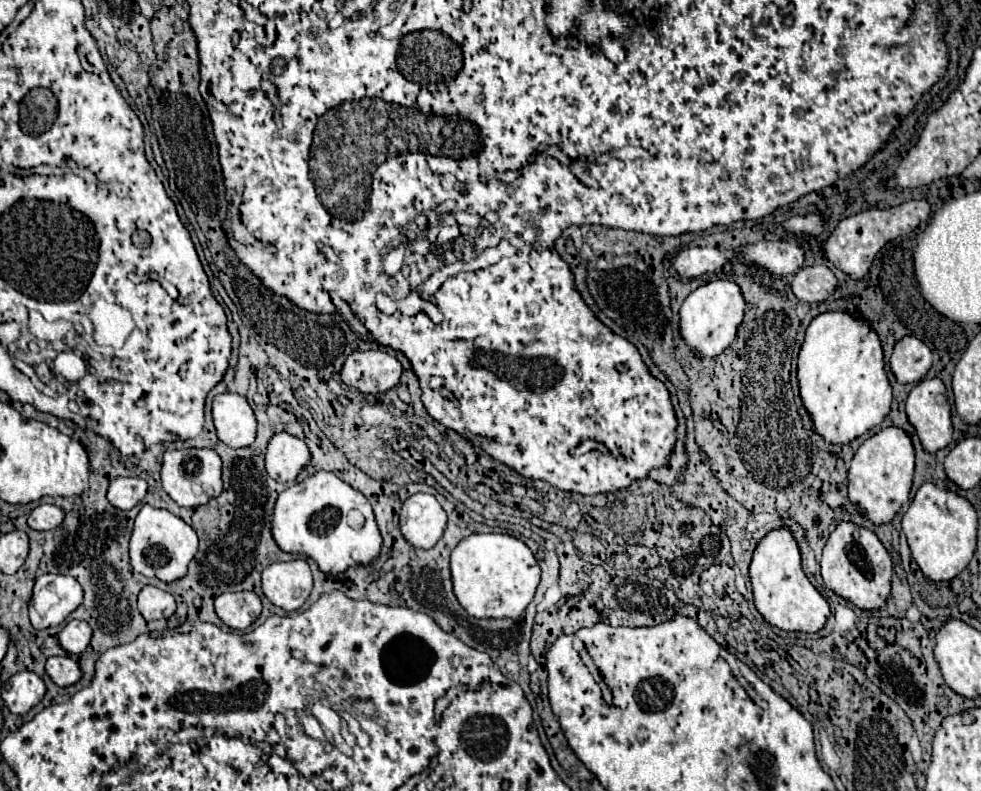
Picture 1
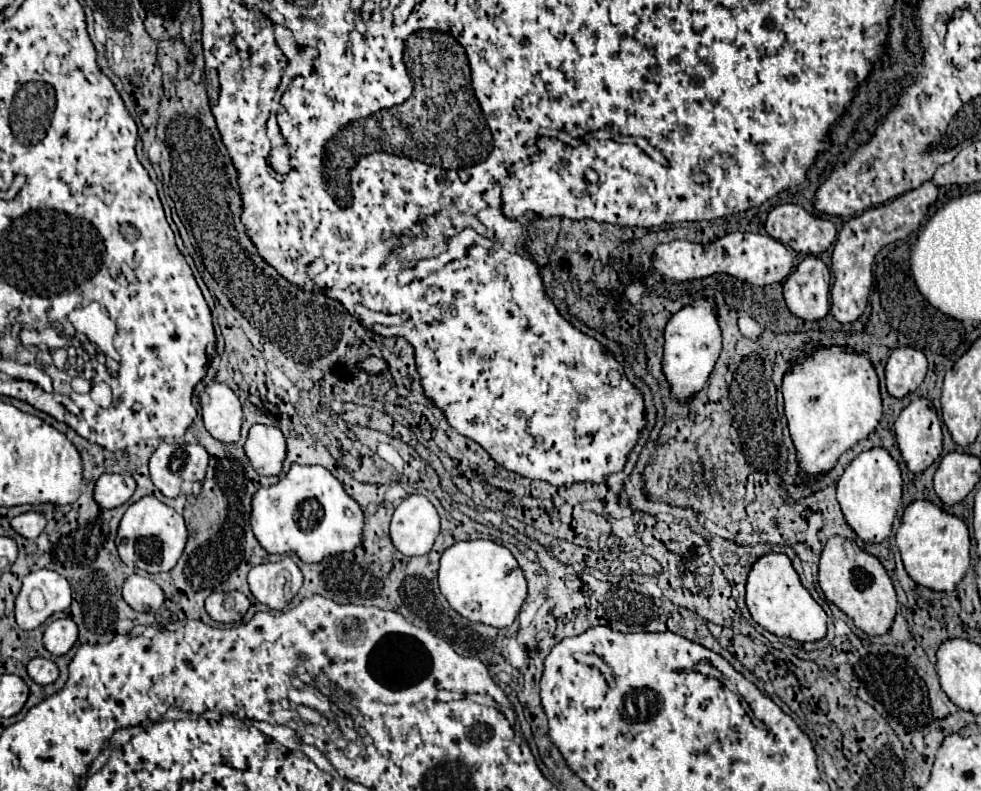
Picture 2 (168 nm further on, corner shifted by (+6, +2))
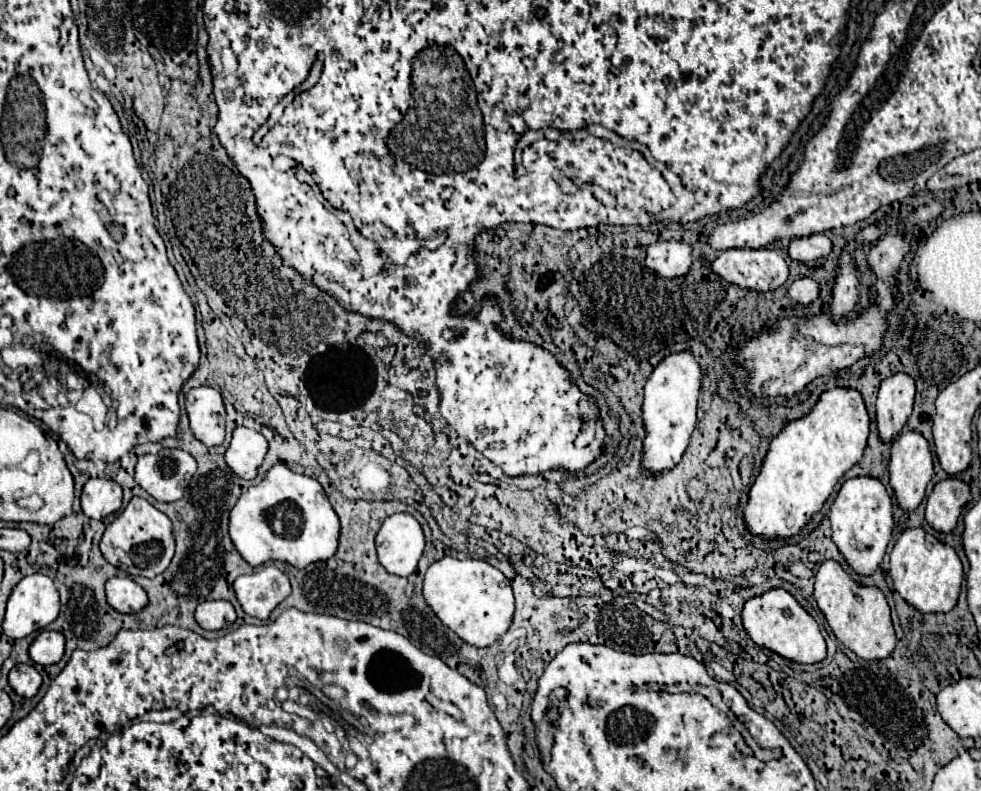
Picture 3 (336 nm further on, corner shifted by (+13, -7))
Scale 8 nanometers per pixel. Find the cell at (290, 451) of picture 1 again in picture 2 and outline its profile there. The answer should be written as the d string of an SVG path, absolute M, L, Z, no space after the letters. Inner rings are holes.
M264 424L252 426L244 450L260 476L278 476L282 472L286 458L286 438L280 428Z

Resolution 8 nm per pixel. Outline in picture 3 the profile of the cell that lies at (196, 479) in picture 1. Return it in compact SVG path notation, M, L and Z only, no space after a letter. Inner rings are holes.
M163 449L157 455L141 455L135 465L135 481L157 501L181 499L197 469L195 459L183 449Z

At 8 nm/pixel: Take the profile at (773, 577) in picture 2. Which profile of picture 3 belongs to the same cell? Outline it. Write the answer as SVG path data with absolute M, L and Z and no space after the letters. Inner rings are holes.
M771 589L749 599L743 607L743 627L759 647L765 647L789 661L819 663L827 655L825 639L821 637L817 621L783 589Z

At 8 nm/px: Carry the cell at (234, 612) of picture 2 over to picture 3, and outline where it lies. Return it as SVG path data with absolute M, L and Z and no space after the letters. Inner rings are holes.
M203 601L197 605L195 619L203 629L225 629L235 623L235 609L229 601Z

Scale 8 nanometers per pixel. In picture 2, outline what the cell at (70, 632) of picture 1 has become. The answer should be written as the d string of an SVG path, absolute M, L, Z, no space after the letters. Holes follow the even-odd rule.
M70 618L54 620L44 632L44 646L48 652L60 656L66 654L78 640L78 628Z

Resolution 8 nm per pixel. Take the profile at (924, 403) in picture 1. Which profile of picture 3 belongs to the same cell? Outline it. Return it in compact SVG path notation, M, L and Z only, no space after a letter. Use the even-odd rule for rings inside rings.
M903 431L895 441L893 441L893 447L891 447L891 463L889 463L889 475L891 475L891 487L893 487L893 493L899 501L899 507L903 511L913 511L919 507L919 503L923 501L925 497L925 489L927 489L927 483L931 481L933 477L933 457L931 457L931 451L929 451L929 443L925 441L925 437L921 433L915 433L915 431Z

